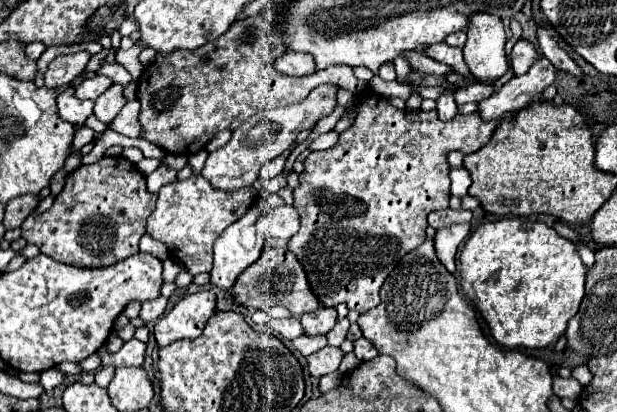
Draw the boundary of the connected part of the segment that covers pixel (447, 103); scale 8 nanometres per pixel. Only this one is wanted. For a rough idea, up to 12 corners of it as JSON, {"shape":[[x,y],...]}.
{"shape":[[442,94],[438,102],[438,118],[452,120],[458,114],[452,94]]}

